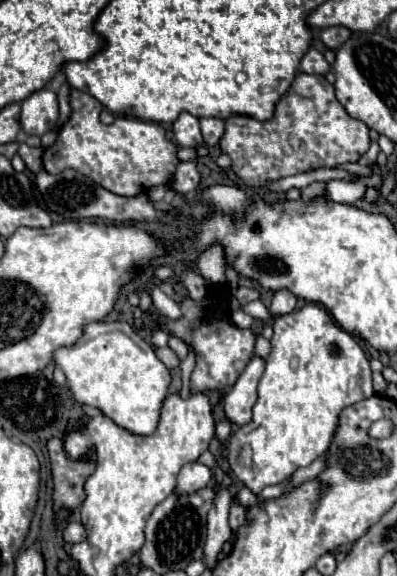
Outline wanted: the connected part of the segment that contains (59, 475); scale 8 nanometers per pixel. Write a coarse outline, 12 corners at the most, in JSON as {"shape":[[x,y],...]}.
{"shape":[[62,439],[48,443],[54,507],[80,507],[94,463],[76,463]]}

